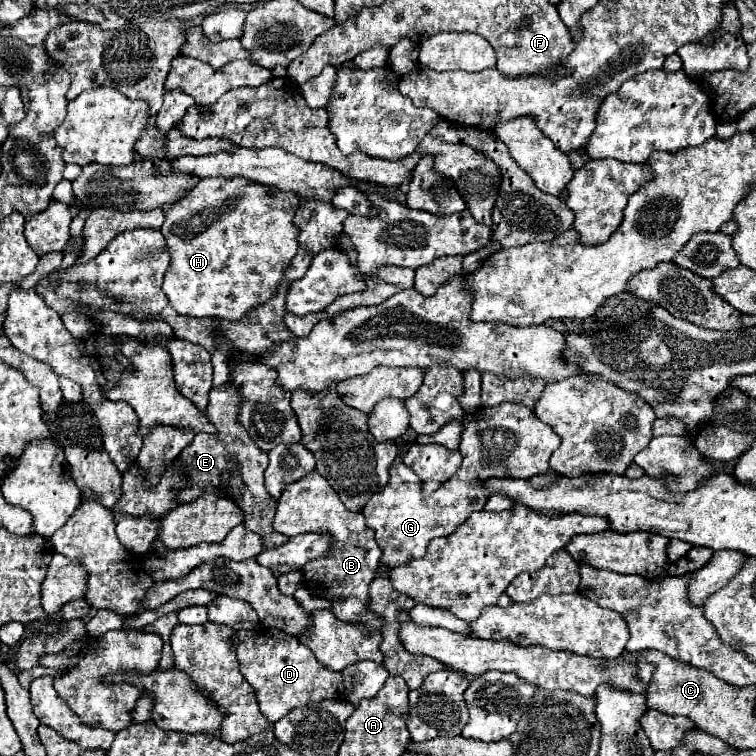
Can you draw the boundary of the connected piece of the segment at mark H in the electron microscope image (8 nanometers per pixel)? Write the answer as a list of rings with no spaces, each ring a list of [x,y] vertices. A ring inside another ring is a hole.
[[[203,178],[187,196],[177,200],[161,226],[171,254],[171,266],[165,274],[163,292],[169,304],[183,316],[241,320],[251,308],[269,300],[281,282],[285,268],[297,254],[297,226],[293,224],[299,198],[295,192],[279,192],[247,178]]]

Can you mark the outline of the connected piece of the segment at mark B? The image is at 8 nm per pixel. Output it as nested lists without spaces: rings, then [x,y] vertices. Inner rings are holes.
[[[313,470],[299,482],[293,482],[285,488],[277,504],[273,528],[289,538],[305,532],[329,534],[333,538],[333,544],[327,556],[311,560],[301,568],[305,586],[319,598],[331,600],[331,612],[341,622],[359,622],[369,626],[367,632],[381,632],[383,618],[375,616],[367,606],[369,584],[375,578],[381,562],[381,548],[375,542],[373,530],[371,534],[365,534],[369,526],[365,524],[365,516],[361,512],[349,512],[339,500],[339,494],[329,486],[329,482]]]

